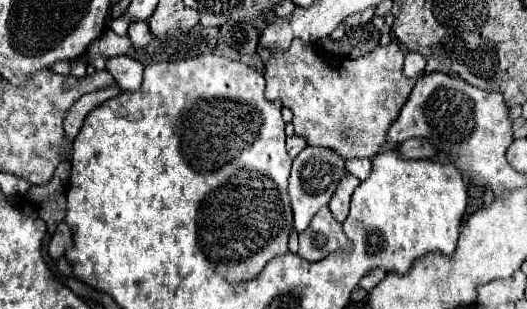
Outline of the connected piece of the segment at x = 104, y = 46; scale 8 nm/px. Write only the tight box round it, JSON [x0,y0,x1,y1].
[78,29,132,63]

